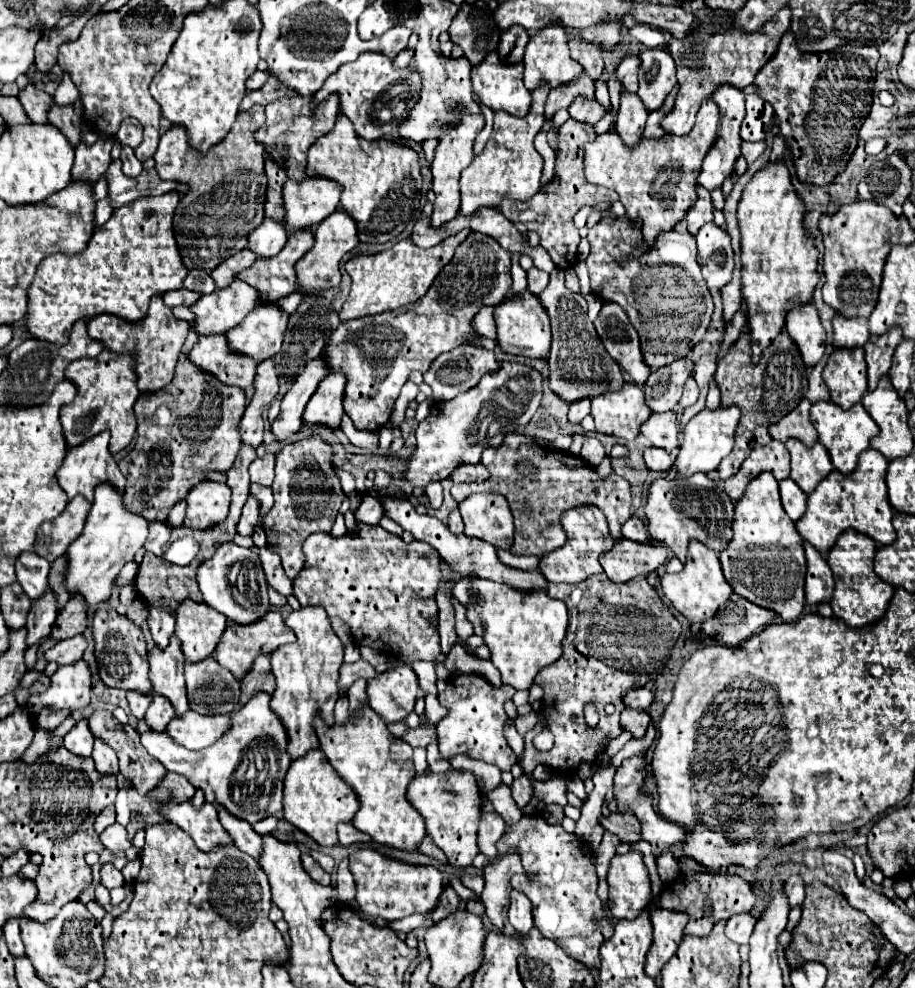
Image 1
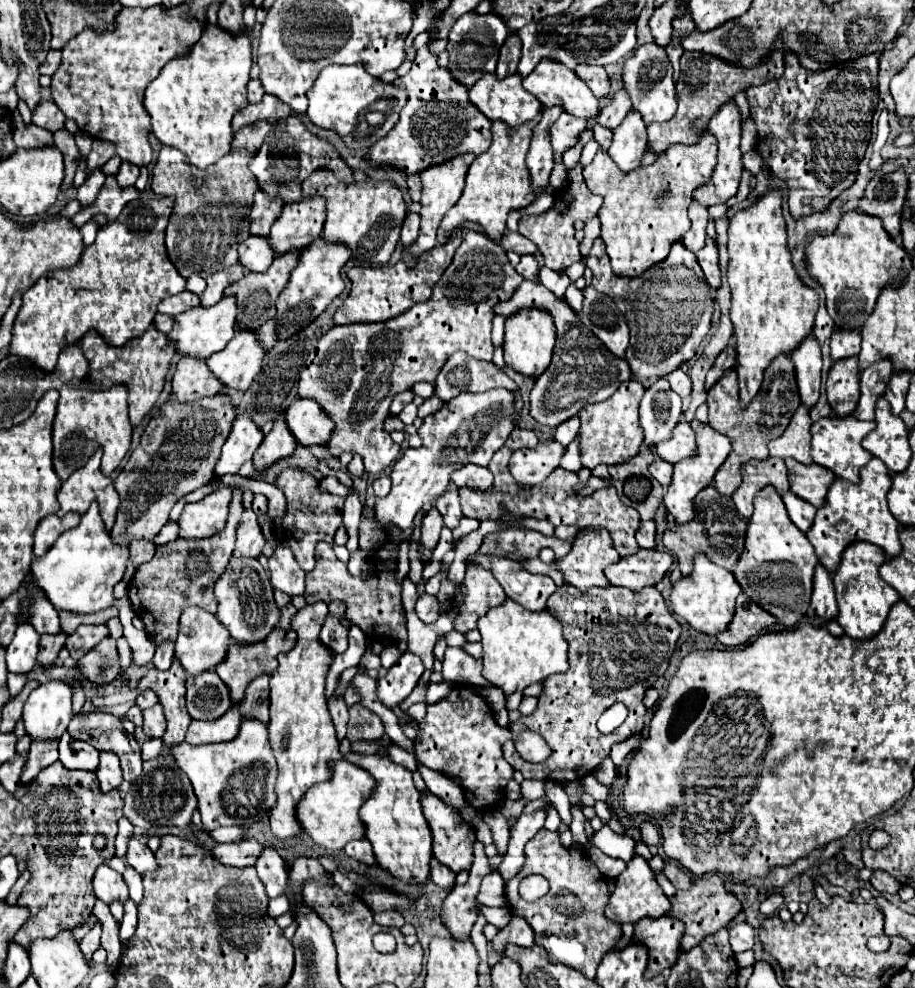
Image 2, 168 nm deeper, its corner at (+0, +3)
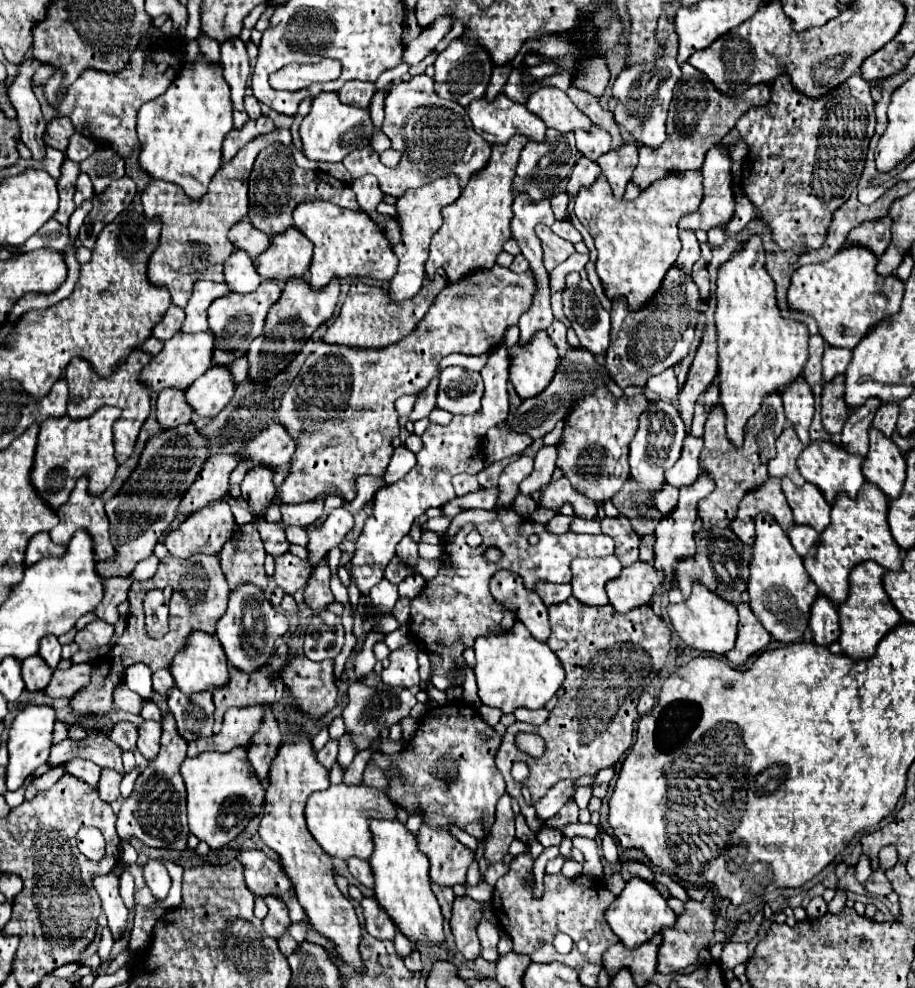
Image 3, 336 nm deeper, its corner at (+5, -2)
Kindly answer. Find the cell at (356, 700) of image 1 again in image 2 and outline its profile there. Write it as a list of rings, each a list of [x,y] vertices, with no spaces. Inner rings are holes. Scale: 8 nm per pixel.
[[[362,704],[350,706],[350,722],[348,722],[348,740],[380,740],[384,738],[384,724],[378,714],[366,712]]]

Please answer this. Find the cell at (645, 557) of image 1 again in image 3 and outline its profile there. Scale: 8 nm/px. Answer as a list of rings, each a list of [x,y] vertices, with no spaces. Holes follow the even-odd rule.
[[[637,561],[629,567],[623,567],[621,575],[617,579],[611,579],[605,589],[609,595],[609,603],[621,611],[627,613],[639,605],[649,603],[653,591],[663,583],[661,571],[657,571],[653,565]]]

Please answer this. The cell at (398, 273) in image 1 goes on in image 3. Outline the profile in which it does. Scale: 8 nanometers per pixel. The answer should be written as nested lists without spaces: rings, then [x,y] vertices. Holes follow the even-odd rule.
[[[437,269],[435,279],[425,279],[421,291],[413,299],[405,299],[405,303],[393,303],[389,289],[365,285],[361,281],[353,281],[347,301],[343,303],[339,317],[327,327],[327,333],[323,341],[327,343],[343,343],[353,347],[385,347],[391,343],[397,343],[405,335],[411,333],[411,329],[423,319],[431,303],[435,301],[437,293],[447,285],[445,271]]]

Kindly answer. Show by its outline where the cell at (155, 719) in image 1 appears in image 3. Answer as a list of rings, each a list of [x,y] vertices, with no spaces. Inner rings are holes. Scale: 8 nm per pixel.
[[[143,721],[139,727],[137,749],[145,755],[145,759],[155,759],[159,753],[159,739],[161,739],[161,723],[157,721]]]

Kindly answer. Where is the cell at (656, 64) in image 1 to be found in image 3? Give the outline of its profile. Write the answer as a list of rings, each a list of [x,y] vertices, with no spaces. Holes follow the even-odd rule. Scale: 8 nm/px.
[[[667,47],[667,55],[657,59],[655,69],[651,69],[651,71],[647,71],[641,65],[623,69],[611,87],[611,93],[619,99],[617,107],[613,109],[615,121],[619,125],[623,125],[633,135],[635,141],[639,141],[641,145],[649,145],[653,149],[659,147],[667,139],[667,135],[665,135],[667,109],[673,99],[673,87],[681,75],[677,57],[673,57],[673,55],[677,55],[677,47]]]

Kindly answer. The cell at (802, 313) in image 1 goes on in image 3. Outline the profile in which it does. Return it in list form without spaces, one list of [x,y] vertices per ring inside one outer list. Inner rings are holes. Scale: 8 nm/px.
[[[801,375],[793,383],[789,383],[781,397],[785,403],[787,421],[795,427],[803,445],[809,445],[809,425],[811,425],[811,419],[815,413],[815,405],[813,405],[815,399],[813,399],[811,387],[805,381],[805,377]]]

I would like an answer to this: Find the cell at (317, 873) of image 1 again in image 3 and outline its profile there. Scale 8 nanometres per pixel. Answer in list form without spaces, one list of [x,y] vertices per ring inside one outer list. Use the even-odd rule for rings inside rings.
[[[287,929],[287,931],[279,937],[279,949],[281,949],[283,955],[289,955],[289,953],[295,951],[295,947],[297,947],[297,943],[293,941],[293,937],[291,937],[291,933],[289,933],[289,929]]]

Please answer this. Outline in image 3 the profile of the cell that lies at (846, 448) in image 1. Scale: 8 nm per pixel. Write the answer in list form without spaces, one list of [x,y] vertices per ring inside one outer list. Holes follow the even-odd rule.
[[[811,441],[809,447],[805,447],[797,459],[799,471],[805,477],[805,481],[817,485],[829,503],[833,503],[835,495],[839,493],[847,493],[849,497],[857,495],[857,491],[865,483],[865,477],[861,475],[861,463],[863,463],[863,455],[849,453],[845,451],[845,447],[831,441]]]

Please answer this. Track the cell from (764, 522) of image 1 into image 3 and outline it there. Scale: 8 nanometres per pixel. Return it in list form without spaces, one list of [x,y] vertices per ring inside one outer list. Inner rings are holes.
[[[757,515],[755,519],[755,543],[753,543],[753,559],[749,565],[749,605],[751,611],[759,617],[763,627],[783,643],[795,643],[803,637],[809,623],[809,609],[815,601],[819,589],[805,573],[803,559],[793,551],[787,533],[771,515]]]

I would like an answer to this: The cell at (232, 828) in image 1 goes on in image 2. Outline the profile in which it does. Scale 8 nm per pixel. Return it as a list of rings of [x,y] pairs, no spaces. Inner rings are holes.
[[[266,848],[262,852],[262,858],[258,858],[256,862],[256,872],[266,888],[268,898],[278,898],[284,894],[288,876],[286,876],[286,870],[282,870],[282,866],[284,866],[284,860],[272,848]]]

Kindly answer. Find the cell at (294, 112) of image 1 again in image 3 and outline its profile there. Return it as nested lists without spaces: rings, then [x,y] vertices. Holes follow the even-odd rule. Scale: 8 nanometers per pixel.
[[[263,149],[257,159],[255,159],[255,167],[251,171],[249,177],[249,221],[269,233],[281,233],[285,231],[289,225],[293,225],[293,209],[303,203],[303,201],[313,201],[313,199],[325,199],[331,201],[339,207],[347,207],[347,209],[359,209],[359,203],[355,199],[355,193],[351,191],[351,187],[323,171],[311,171],[311,169],[301,169],[295,159],[291,149]]]

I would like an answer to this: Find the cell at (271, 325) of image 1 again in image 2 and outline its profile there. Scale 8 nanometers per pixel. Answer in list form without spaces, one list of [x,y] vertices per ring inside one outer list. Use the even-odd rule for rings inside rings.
[[[236,332],[226,350],[212,354],[206,364],[214,378],[218,378],[224,386],[248,390],[262,368],[264,356],[266,352],[256,340],[254,332]]]

